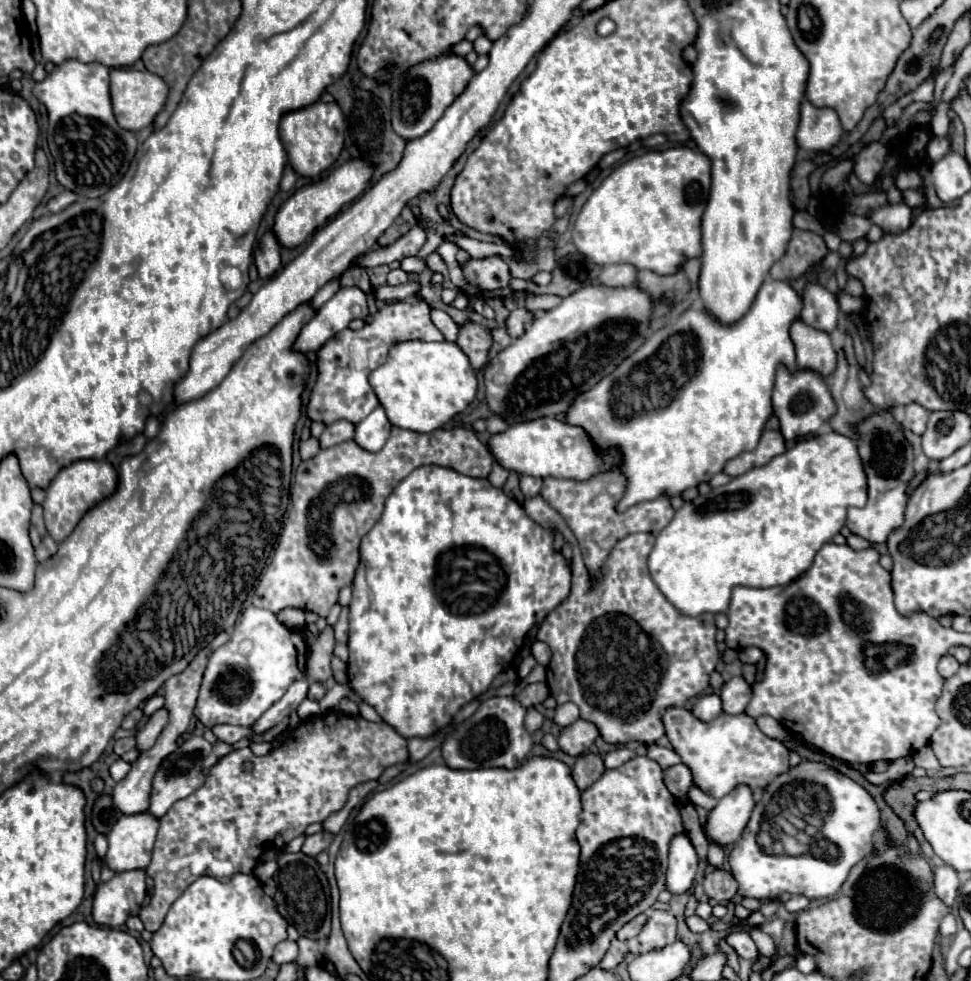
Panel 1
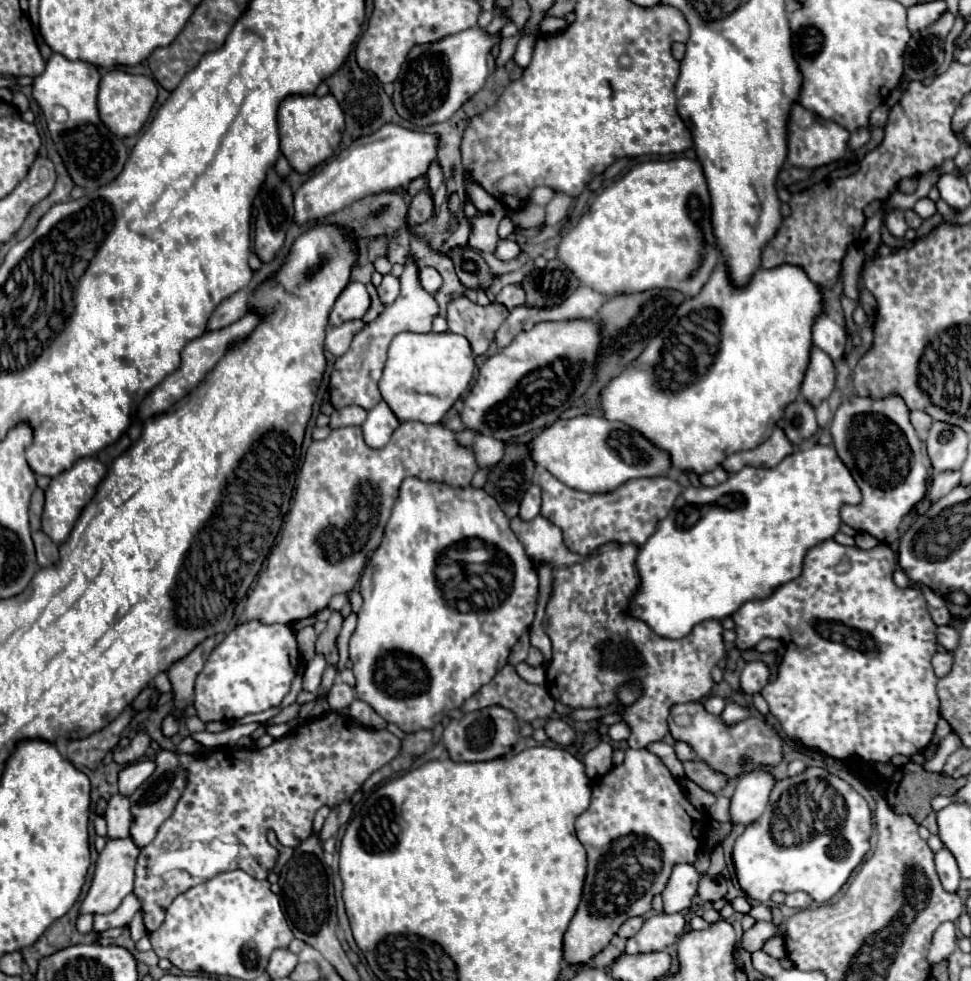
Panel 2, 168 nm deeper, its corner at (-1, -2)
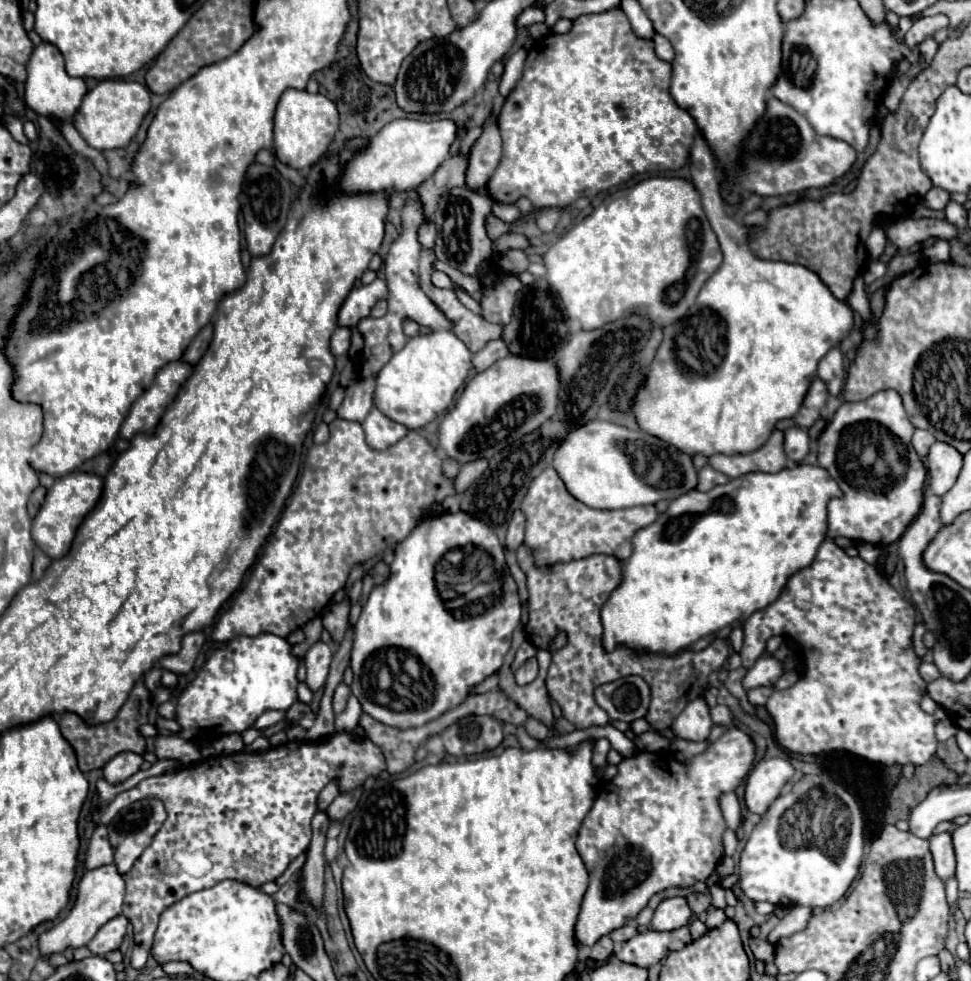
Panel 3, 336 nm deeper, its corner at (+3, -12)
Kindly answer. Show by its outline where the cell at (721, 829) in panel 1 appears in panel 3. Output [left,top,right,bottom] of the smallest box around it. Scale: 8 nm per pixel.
[745,757,795,813]

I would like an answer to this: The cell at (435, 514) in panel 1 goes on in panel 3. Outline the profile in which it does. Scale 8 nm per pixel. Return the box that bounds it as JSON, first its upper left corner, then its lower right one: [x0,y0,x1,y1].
[351,511,521,729]

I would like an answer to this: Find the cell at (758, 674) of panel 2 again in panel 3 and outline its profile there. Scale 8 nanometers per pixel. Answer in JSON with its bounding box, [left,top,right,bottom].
[743,655,783,689]

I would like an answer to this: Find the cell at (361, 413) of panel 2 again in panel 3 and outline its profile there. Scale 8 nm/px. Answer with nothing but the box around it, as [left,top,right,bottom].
[337,375,375,421]

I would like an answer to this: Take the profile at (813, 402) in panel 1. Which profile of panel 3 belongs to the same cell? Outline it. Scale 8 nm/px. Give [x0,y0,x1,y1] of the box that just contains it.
[785,427,809,463]

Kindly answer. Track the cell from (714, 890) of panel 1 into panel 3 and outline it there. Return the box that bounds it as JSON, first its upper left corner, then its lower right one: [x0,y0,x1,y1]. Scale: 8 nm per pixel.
[687,891,711,915]

